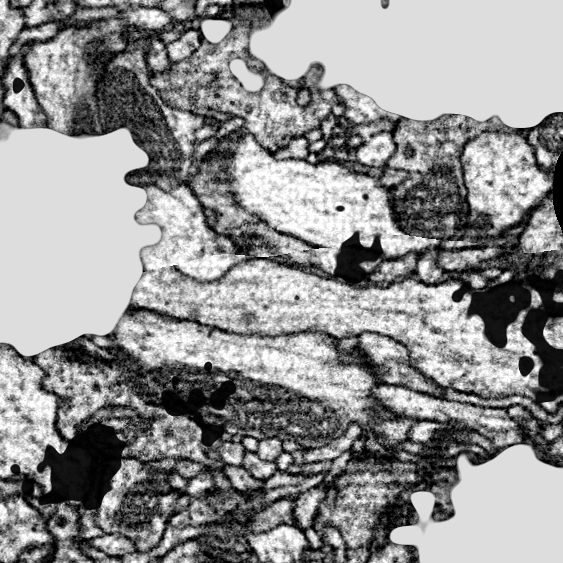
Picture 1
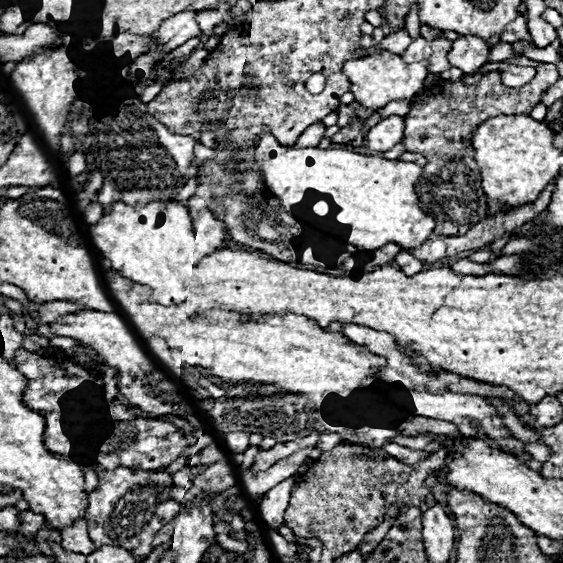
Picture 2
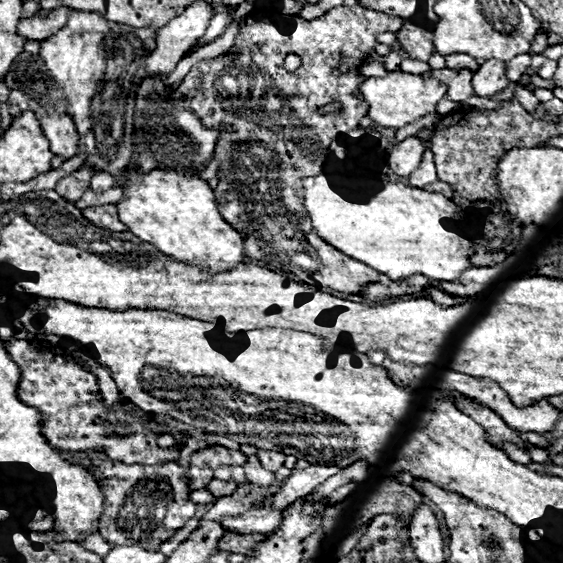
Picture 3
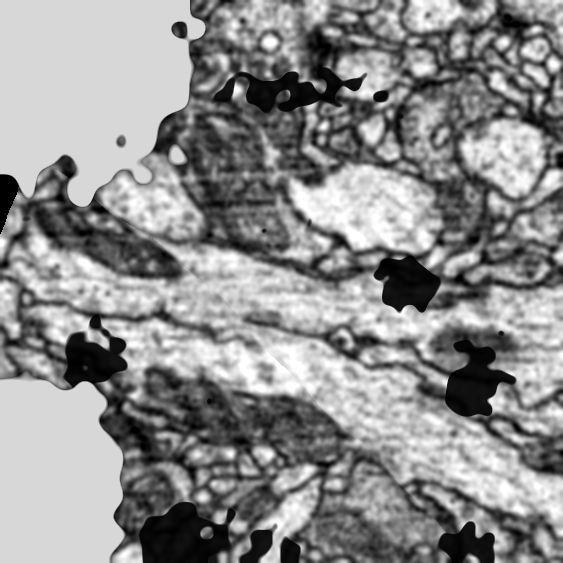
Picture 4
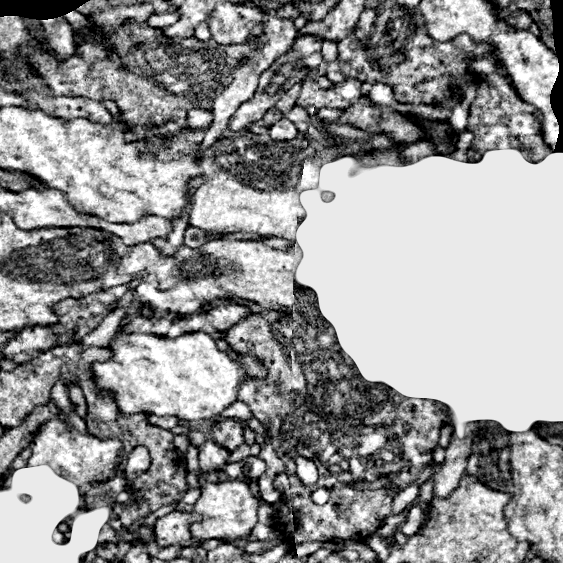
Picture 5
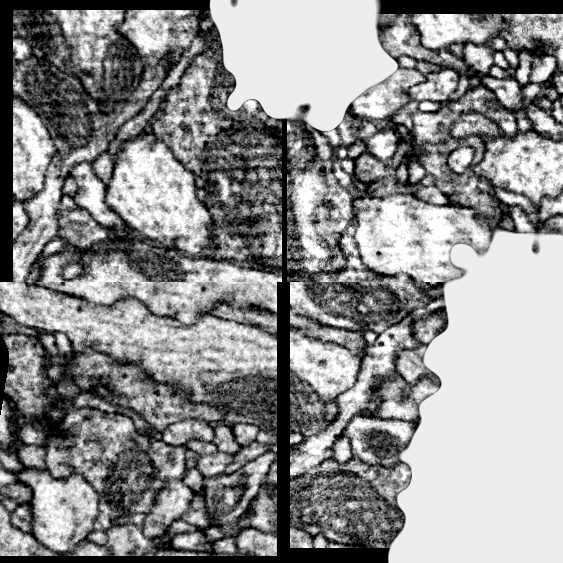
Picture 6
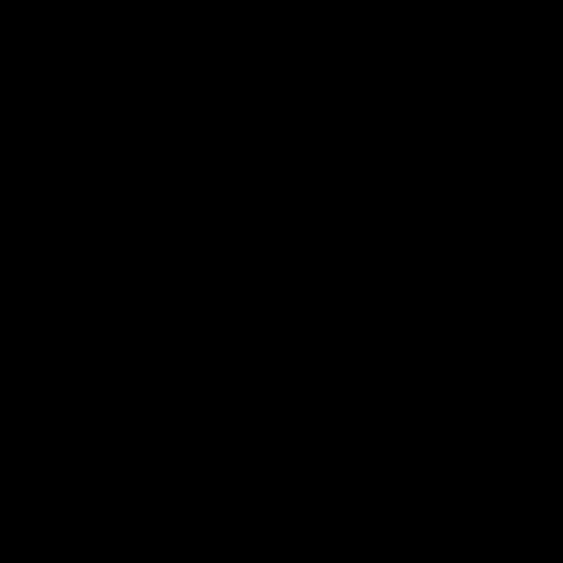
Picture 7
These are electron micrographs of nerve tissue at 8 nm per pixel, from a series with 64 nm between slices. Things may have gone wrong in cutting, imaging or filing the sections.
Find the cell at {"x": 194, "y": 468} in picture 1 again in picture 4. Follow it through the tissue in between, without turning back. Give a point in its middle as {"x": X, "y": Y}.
{"x": 203, "y": 475}

